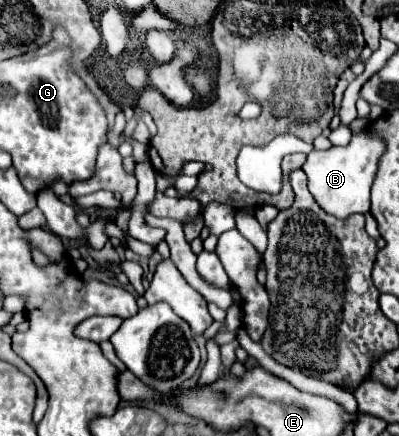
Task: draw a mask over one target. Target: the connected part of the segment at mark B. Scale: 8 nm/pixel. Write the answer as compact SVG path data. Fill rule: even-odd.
M365 127L363 133L353 135L347 147L331 147L327 151L311 151L307 161L303 163L303 171L309 179L309 191L323 207L325 213L335 215L337 219L347 219L353 213L369 211L369 189L375 179L375 167L379 163L379 155L383 153L383 141L369 133Z

